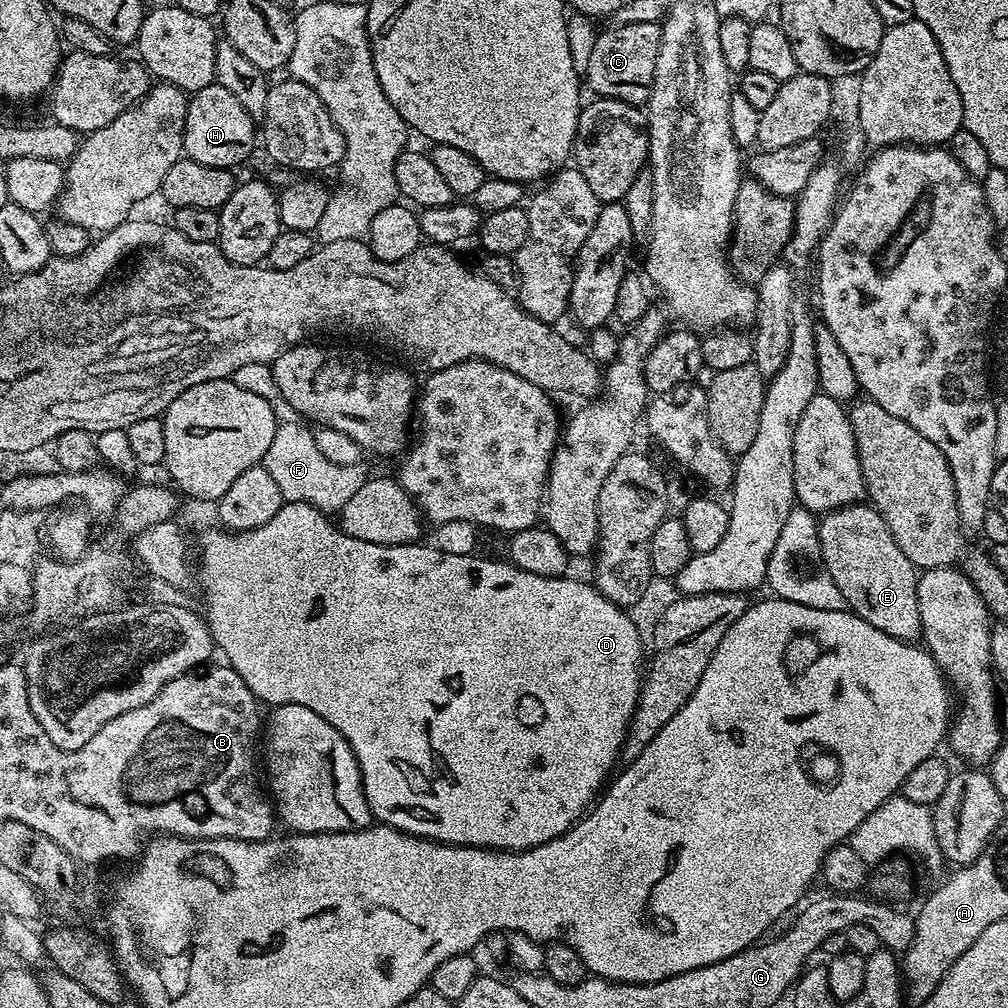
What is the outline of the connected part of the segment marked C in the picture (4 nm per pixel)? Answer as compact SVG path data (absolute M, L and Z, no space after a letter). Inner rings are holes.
M616 24L599 33L594 42L594 55L590 66L582 74L586 88L597 97L605 100L621 100L637 106L647 105L654 74L658 66L661 25L655 24Z

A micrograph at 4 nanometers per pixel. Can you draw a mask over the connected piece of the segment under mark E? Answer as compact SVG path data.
M861 502L845 508L836 508L832 512L823 513L819 517L820 529L819 559L824 559L823 571L834 578L834 586L842 590L842 598L846 598L848 608L855 616L870 622L874 630L882 630L882 634L890 634L890 638L916 642L921 639L920 615L918 614L918 569L898 550L898 542L890 534L882 514L873 508L871 503Z

